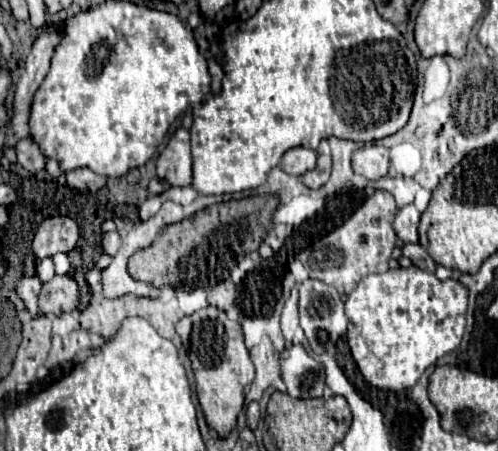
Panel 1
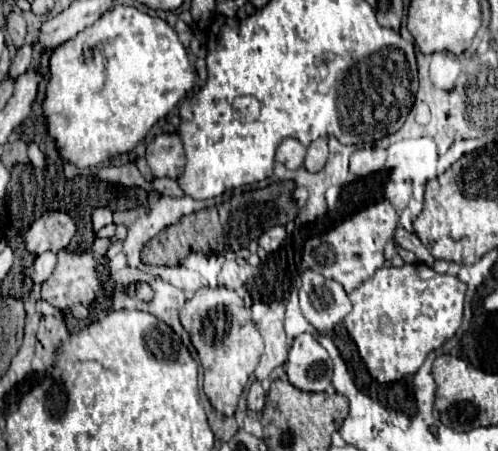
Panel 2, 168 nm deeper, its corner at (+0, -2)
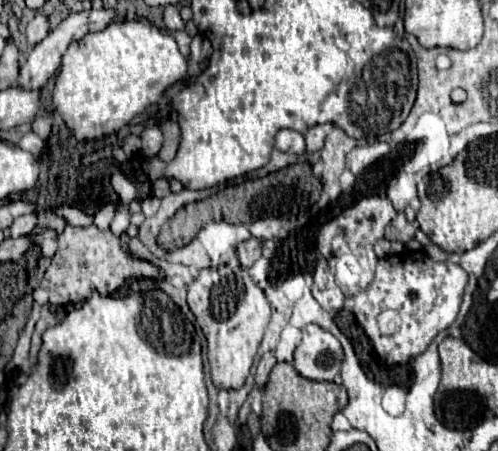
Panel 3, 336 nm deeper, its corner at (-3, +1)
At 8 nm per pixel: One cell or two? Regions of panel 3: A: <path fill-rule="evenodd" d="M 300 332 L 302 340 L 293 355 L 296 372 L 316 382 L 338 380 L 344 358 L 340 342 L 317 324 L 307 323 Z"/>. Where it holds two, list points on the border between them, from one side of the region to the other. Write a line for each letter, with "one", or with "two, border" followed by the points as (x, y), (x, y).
A: one

